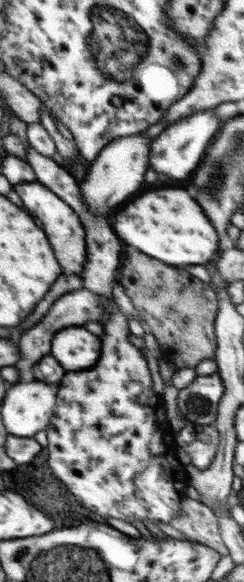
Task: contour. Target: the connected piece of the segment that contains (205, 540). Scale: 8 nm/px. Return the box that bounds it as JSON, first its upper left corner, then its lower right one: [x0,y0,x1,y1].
[170,496,227,556]

